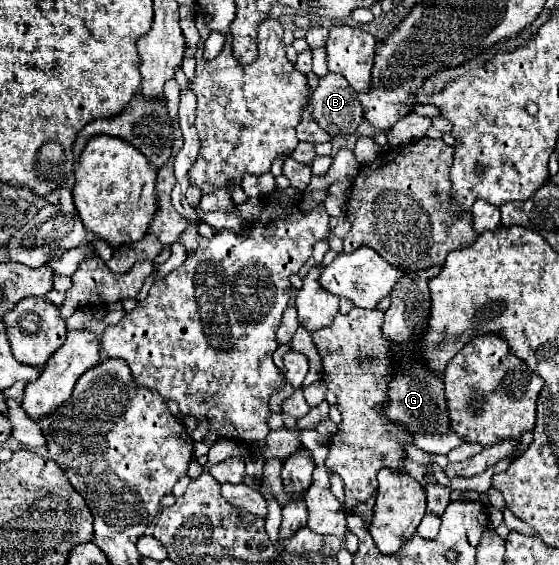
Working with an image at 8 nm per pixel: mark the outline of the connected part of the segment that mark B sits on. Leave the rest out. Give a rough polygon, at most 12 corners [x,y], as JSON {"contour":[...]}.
{"contour":[[338,73],[320,77],[308,111],[330,135],[364,119],[358,93]]}

